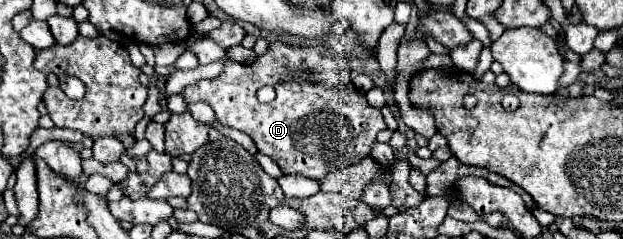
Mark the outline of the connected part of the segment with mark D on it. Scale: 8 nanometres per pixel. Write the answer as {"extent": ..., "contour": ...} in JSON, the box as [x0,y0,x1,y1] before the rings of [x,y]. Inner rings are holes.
{"extent":[183,43,387,179],"contour":[[[271,43],[267,53],[257,57],[253,65],[227,59],[221,75],[185,87],[183,97],[187,105],[199,101],[209,103],[219,123],[247,133],[257,149],[271,157],[285,175],[303,175],[309,179],[321,179],[329,171],[367,157],[377,133],[387,127],[381,111],[371,107],[365,93],[351,83],[345,59],[337,59],[337,53],[325,45],[291,47],[285,43]],[[295,69],[319,71],[317,81],[289,81],[287,73]],[[265,85],[277,91],[271,103],[261,103],[257,99],[257,91]]]}

